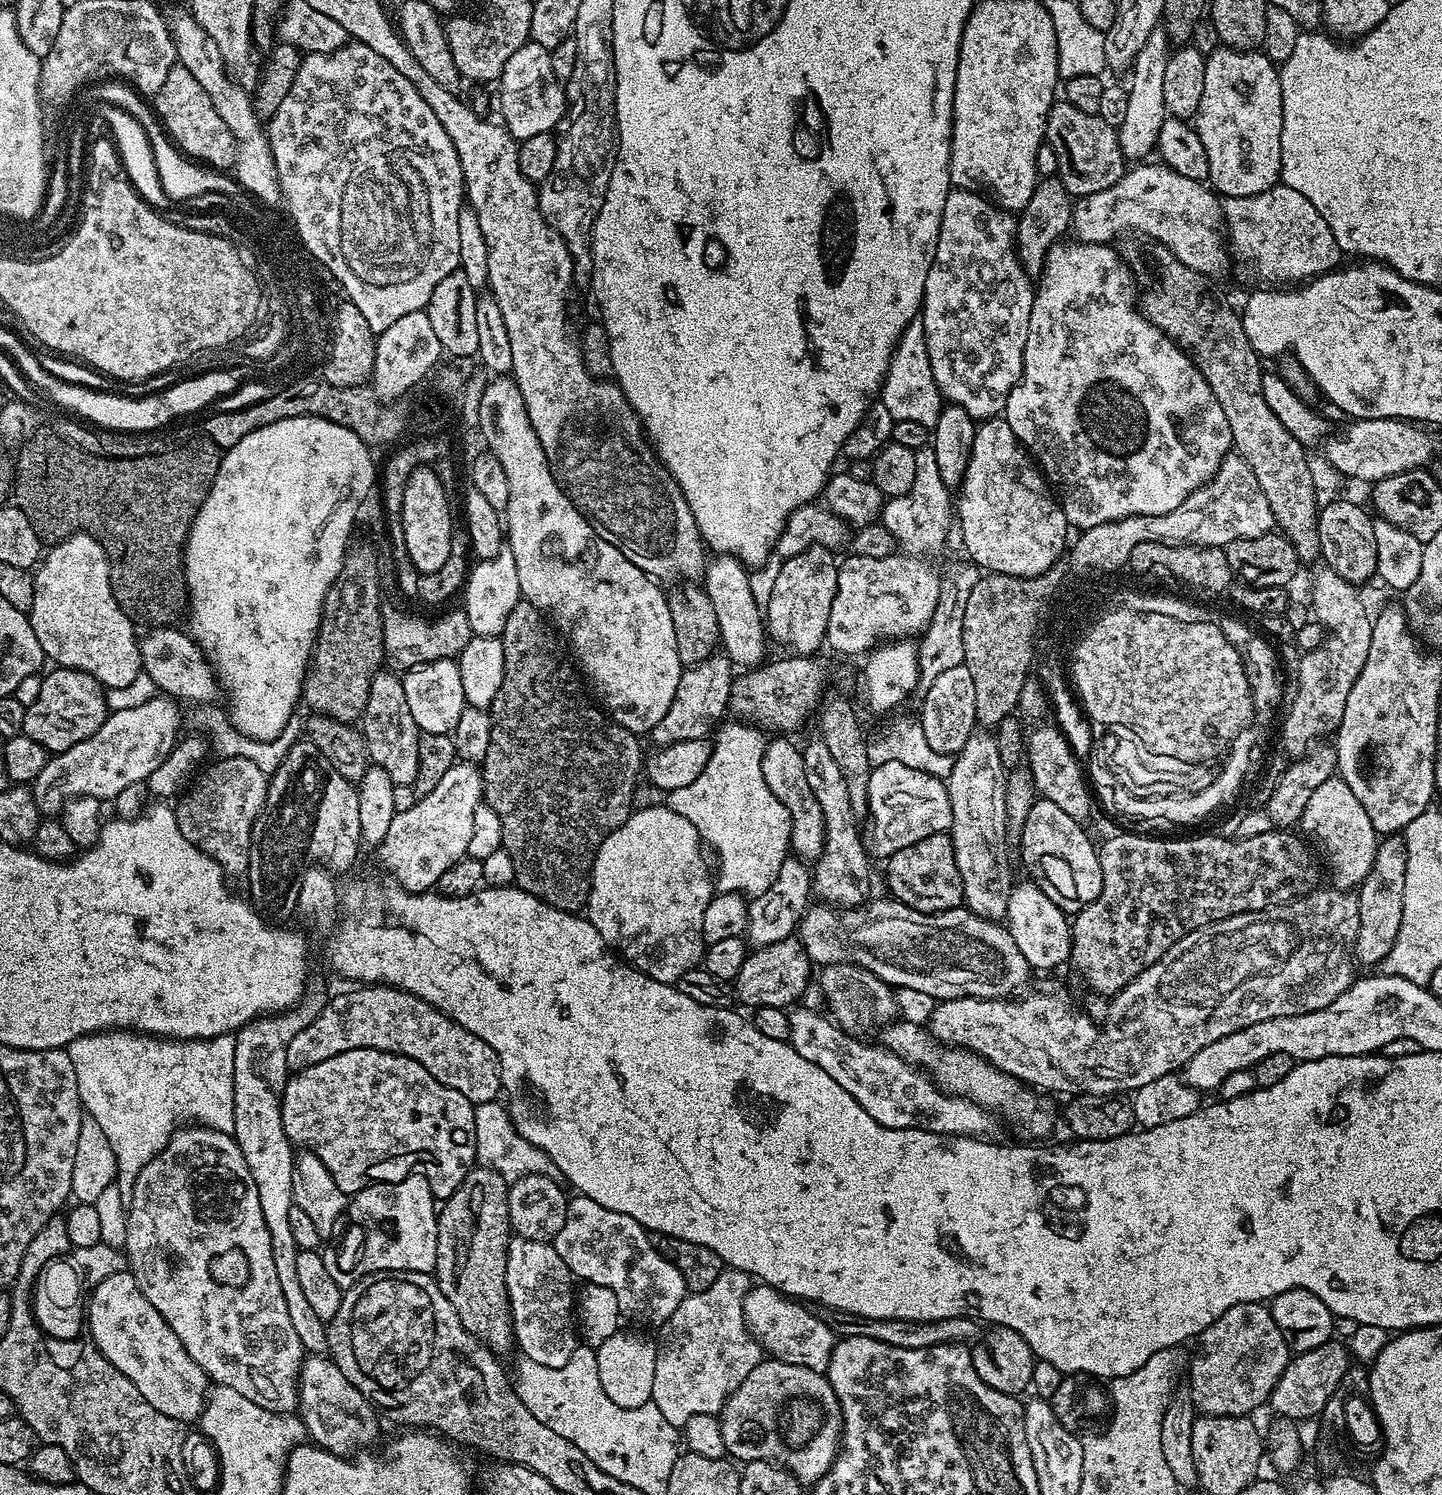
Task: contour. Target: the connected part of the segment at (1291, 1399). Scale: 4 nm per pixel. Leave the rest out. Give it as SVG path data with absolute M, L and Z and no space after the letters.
M1333 1338L1314 1350L1293 1355L1270 1397L1270 1408L1277 1412L1275 1415L1293 1422L1308 1420L1311 1416L1319 1417L1326 1402L1330 1402L1330 1398L1341 1391L1349 1375L1347 1346L1347 1343Z

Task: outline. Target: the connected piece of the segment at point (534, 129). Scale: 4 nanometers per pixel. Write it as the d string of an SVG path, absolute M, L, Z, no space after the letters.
M526 43L514 52L498 81L502 123L513 140L534 138L534 134L552 132L563 121L568 107L565 85L554 74L552 53L541 44Z

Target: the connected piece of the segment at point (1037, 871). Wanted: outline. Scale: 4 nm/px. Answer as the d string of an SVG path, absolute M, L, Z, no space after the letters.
M1040 798L1026 822L1019 831L1020 860L1029 872L1031 883L1036 884L1066 914L1083 910L1088 903L1094 902L1102 890L1102 866L1099 865L1097 845L1092 845L1090 837L1084 833L1085 825L1066 814L1054 802Z

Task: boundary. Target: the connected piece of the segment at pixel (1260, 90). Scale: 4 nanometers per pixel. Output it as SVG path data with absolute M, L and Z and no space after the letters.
M1221 46L1206 56L1206 86L1194 117L1196 138L1206 148L1211 187L1221 197L1253 196L1281 183L1282 86L1277 65L1263 51L1240 51Z

